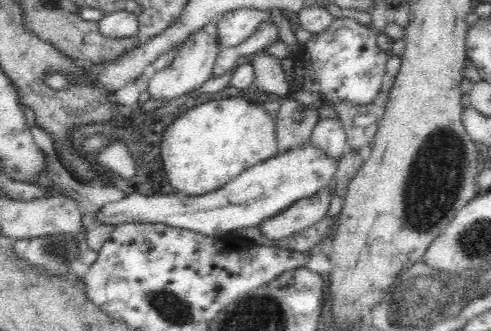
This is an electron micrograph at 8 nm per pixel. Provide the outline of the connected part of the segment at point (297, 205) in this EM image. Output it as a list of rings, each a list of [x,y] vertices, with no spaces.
[[[328,187],[318,190],[310,197],[293,202],[279,214],[263,219],[257,226],[258,230],[267,239],[277,241],[319,222],[325,217],[331,200],[327,190]]]

